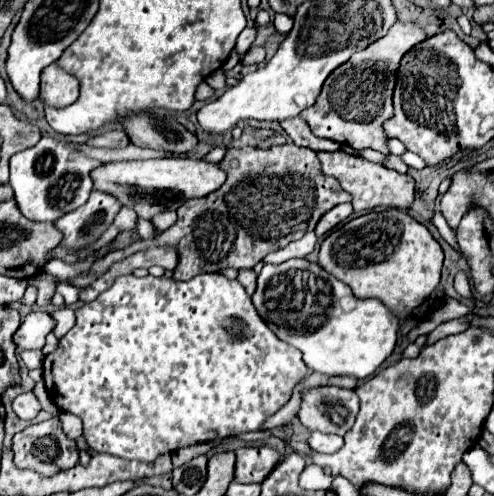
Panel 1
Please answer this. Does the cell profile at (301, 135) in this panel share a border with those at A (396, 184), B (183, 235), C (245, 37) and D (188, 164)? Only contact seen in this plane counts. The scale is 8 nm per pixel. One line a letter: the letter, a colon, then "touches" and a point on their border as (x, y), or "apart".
A: touches (329, 150)
B: touches (305, 147)
C: apart
D: apart

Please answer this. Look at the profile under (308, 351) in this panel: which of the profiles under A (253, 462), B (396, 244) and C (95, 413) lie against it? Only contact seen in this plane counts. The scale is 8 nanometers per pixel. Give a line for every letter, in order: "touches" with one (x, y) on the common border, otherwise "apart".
A: apart
B: touches (355, 295)
C: touches (278, 337)

